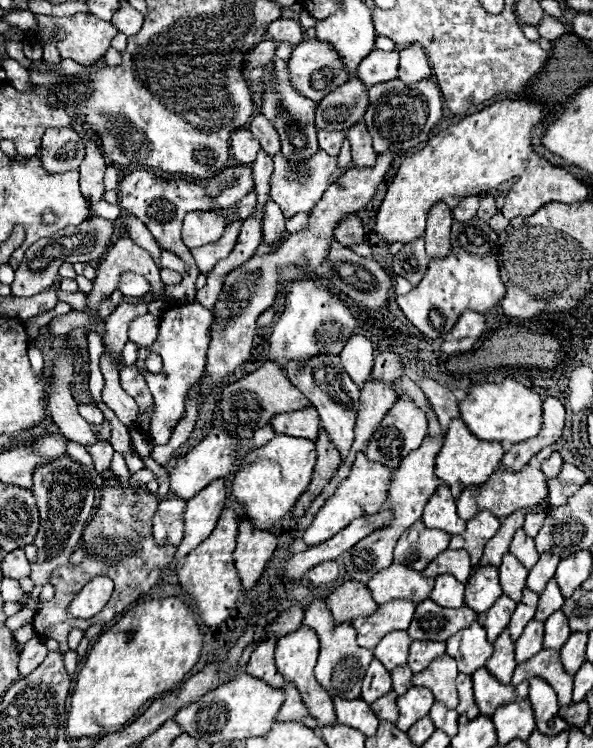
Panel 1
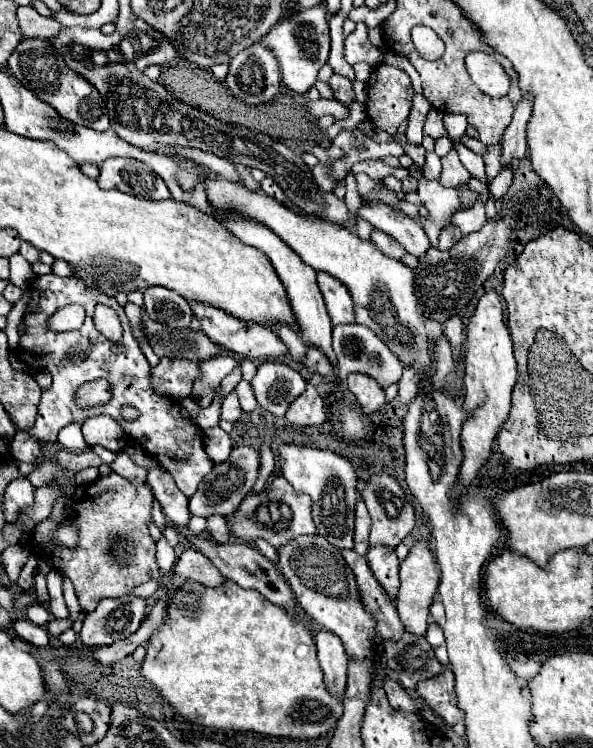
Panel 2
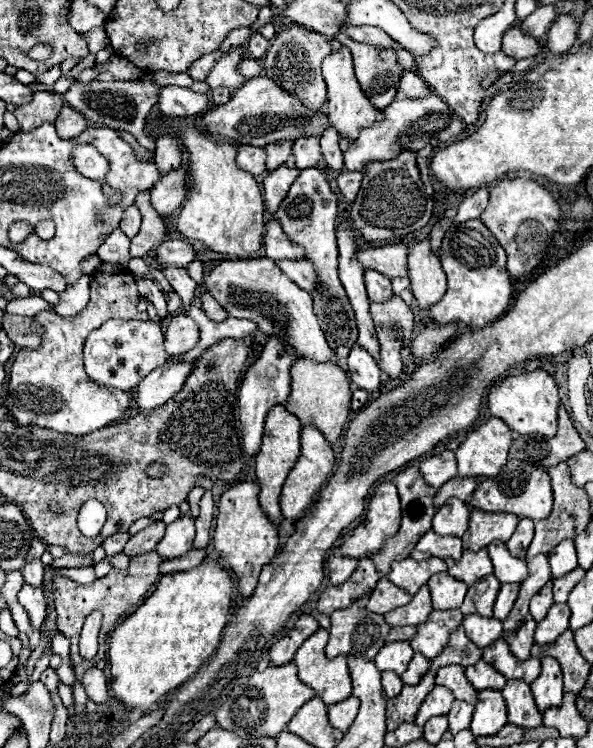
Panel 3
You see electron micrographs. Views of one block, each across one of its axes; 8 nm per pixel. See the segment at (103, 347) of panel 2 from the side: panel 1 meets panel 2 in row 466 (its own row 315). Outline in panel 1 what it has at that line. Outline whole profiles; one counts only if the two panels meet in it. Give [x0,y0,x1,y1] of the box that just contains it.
[138,302,212,446]

